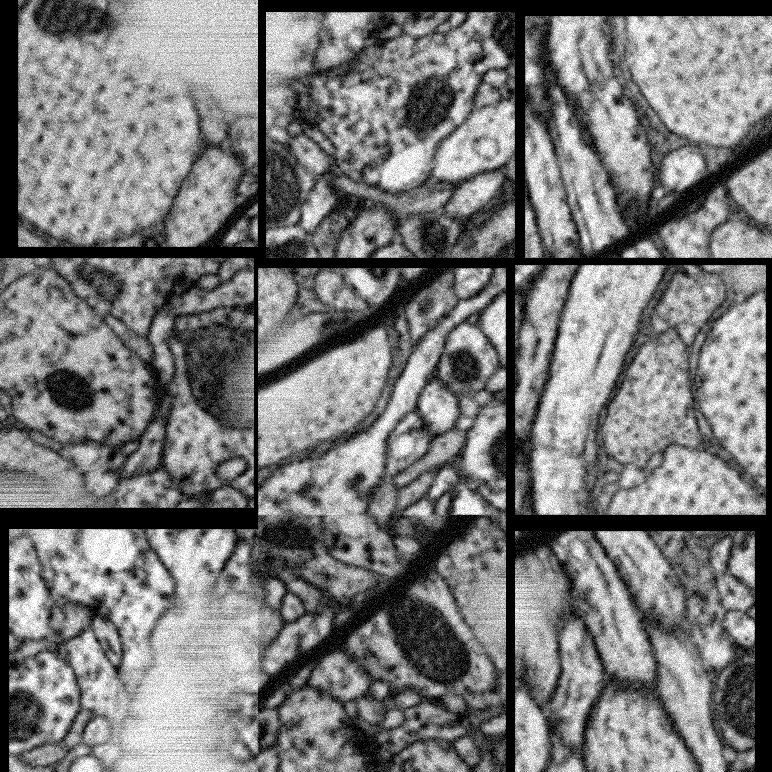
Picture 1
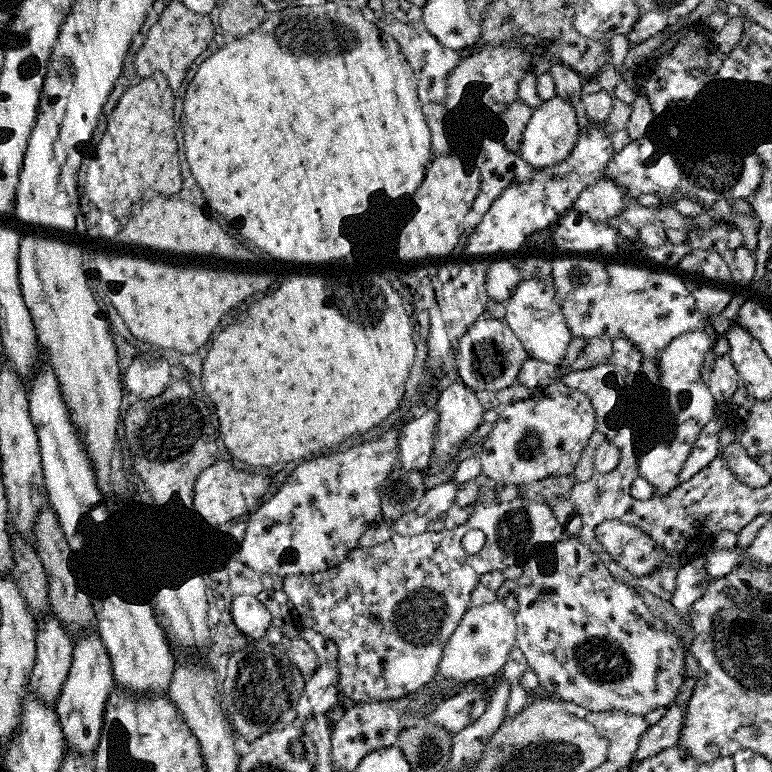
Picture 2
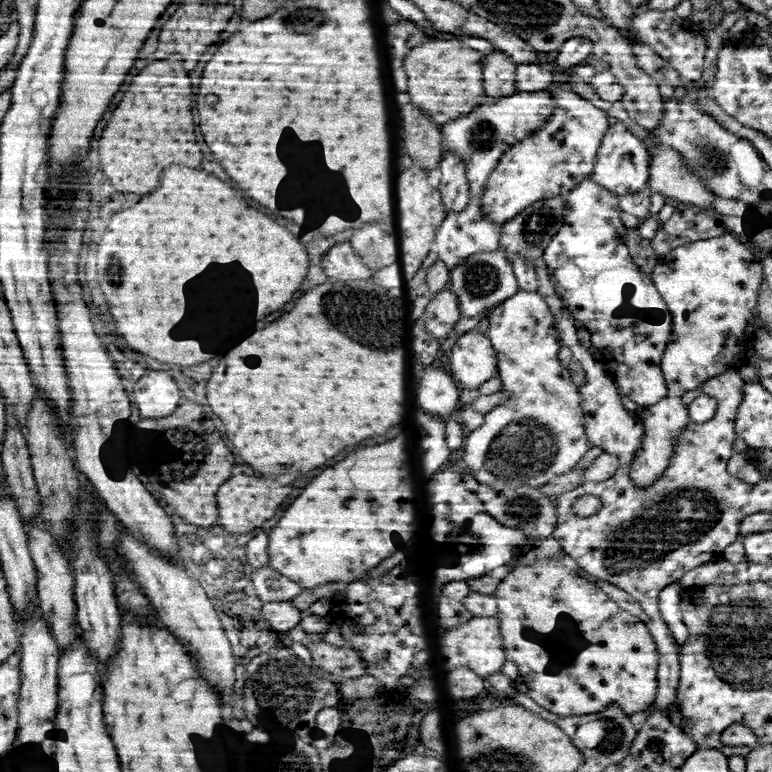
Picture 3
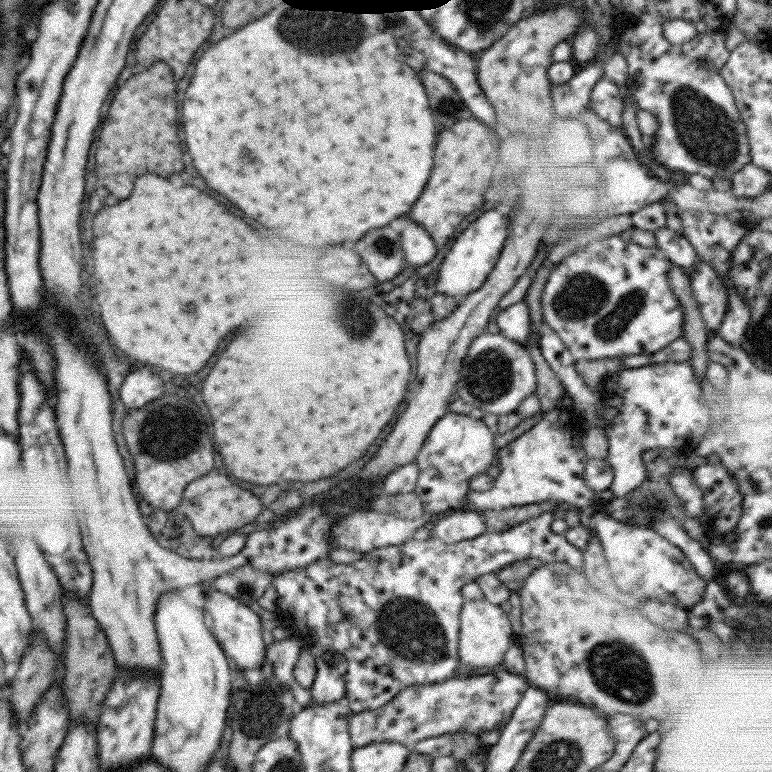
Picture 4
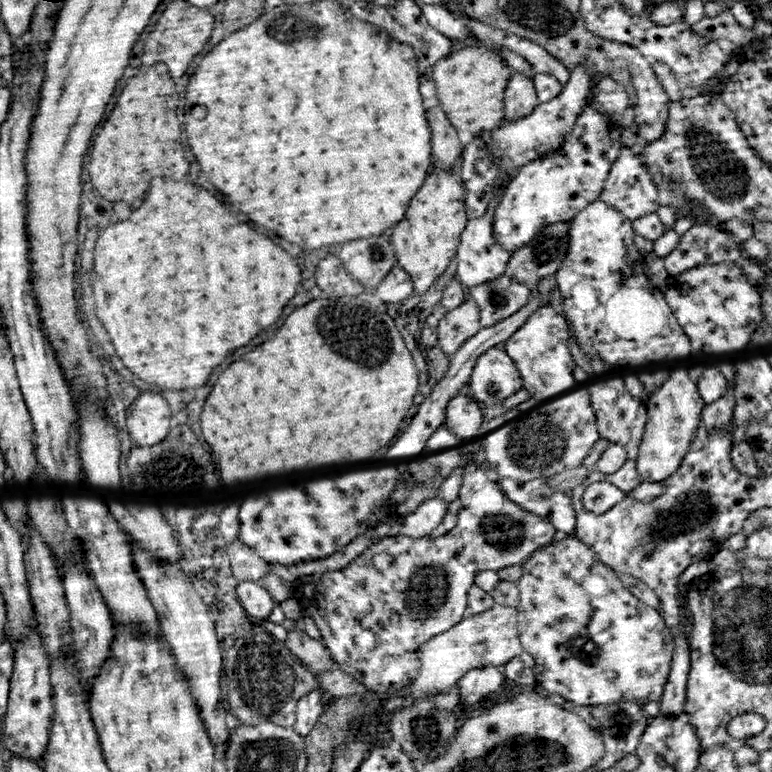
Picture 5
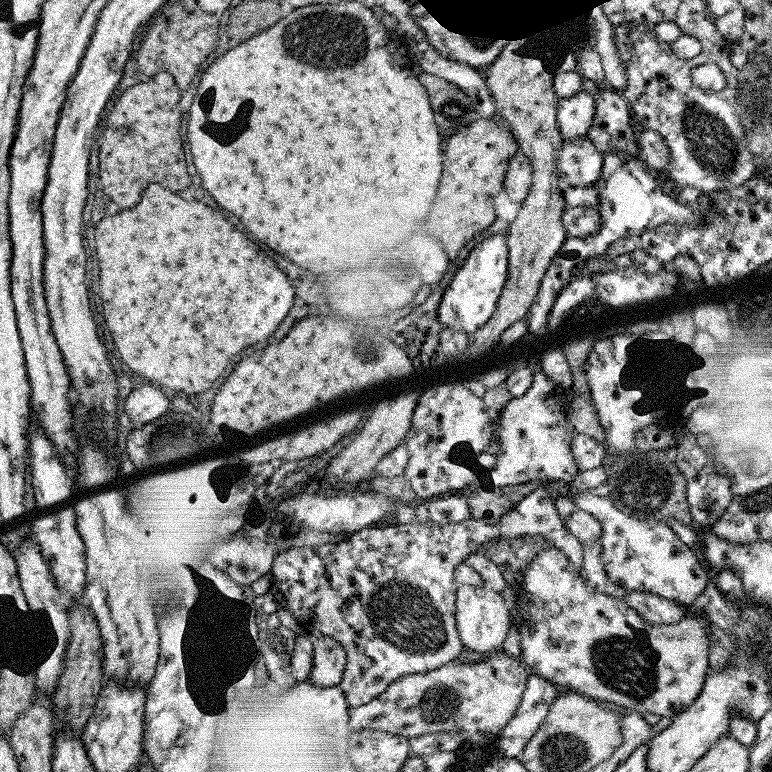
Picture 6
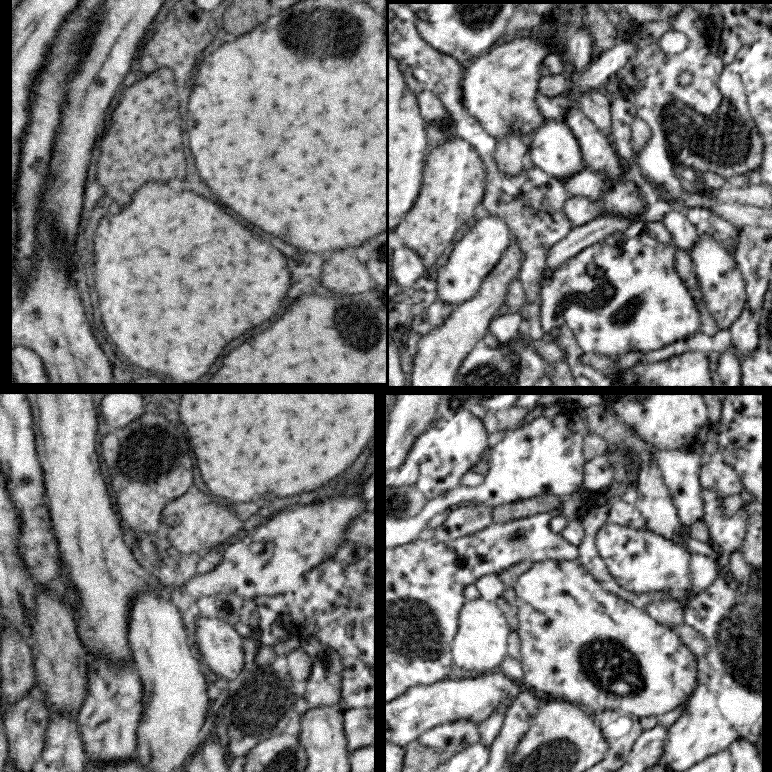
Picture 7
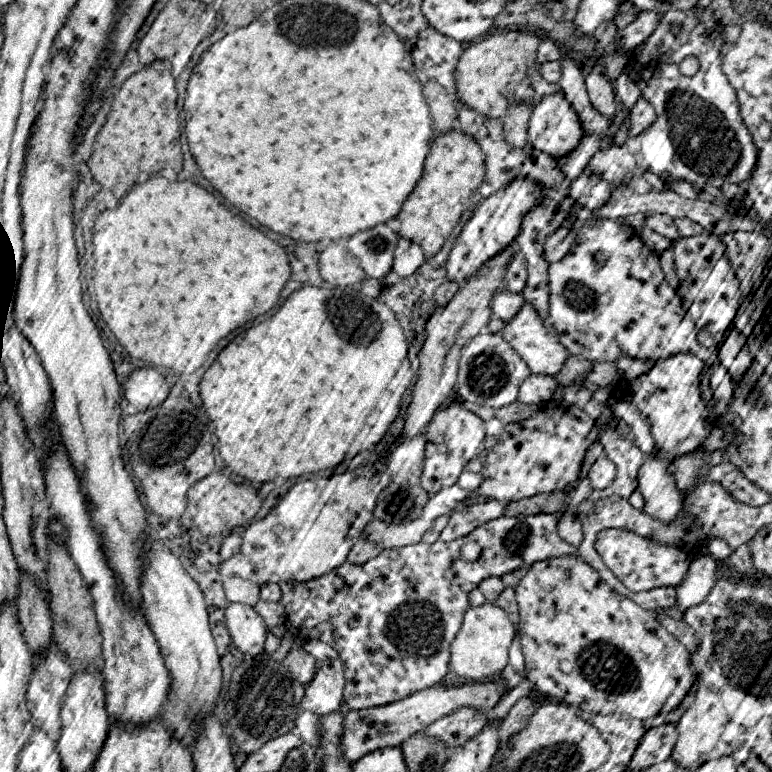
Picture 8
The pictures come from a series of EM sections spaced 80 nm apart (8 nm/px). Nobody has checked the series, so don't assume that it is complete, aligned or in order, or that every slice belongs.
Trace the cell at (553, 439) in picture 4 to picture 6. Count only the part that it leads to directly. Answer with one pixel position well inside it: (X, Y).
(535, 441)

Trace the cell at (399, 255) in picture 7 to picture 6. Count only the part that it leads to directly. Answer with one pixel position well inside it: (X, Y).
(429, 255)

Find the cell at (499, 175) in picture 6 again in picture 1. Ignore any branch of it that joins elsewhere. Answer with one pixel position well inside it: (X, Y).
(206, 210)

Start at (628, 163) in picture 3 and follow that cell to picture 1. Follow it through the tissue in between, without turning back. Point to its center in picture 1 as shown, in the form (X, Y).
(339, 676)

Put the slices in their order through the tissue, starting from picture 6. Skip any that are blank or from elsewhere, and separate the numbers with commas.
6, 4, 7, 8, 2, 1, 5, 3

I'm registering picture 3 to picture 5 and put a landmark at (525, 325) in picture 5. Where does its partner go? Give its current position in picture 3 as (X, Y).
(508, 308)

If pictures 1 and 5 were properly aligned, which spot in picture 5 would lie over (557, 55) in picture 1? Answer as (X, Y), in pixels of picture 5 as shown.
(30, 306)

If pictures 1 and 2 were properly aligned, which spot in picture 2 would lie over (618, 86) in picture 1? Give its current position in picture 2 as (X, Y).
(86, 293)

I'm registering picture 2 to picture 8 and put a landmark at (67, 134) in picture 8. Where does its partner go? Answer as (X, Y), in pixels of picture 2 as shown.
(65, 153)

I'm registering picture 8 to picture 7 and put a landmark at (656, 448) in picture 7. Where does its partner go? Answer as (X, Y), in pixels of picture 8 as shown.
(658, 450)

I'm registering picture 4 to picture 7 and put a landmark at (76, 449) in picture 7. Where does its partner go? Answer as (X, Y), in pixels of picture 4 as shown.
(97, 431)

